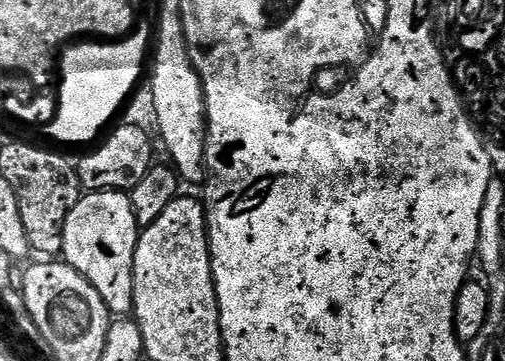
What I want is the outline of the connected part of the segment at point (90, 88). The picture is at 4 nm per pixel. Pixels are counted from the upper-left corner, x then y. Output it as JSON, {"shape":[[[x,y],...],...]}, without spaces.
{"shape":[[[136,31],[132,41],[127,41],[127,45],[119,45],[119,49],[79,49],[79,53],[71,53],[71,57],[67,57],[67,85],[63,85],[63,113],[59,115],[59,121],[53,122],[55,133],[50,140],[63,145],[83,145],[91,140],[94,142],[94,137],[99,132],[102,134],[112,124],[110,121],[114,119],[115,112],[126,101],[128,104],[129,98],[136,92],[140,84],[139,76],[142,73],[144,76],[145,73],[143,56],[146,53],[148,56],[149,41],[147,45],[147,37],[143,31]]]}

